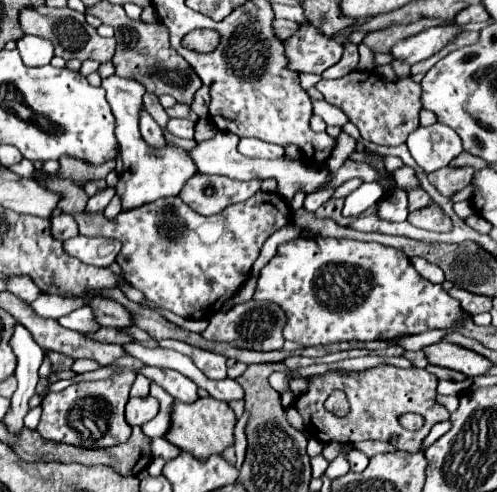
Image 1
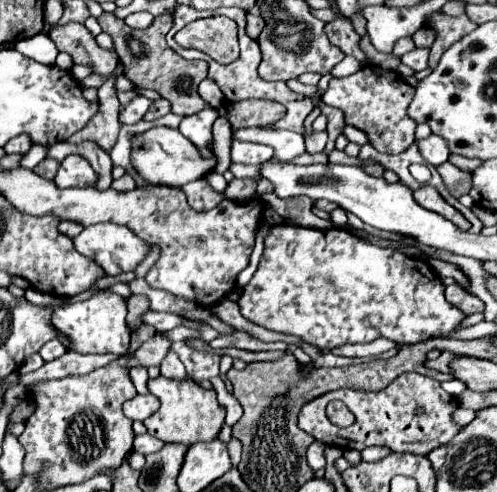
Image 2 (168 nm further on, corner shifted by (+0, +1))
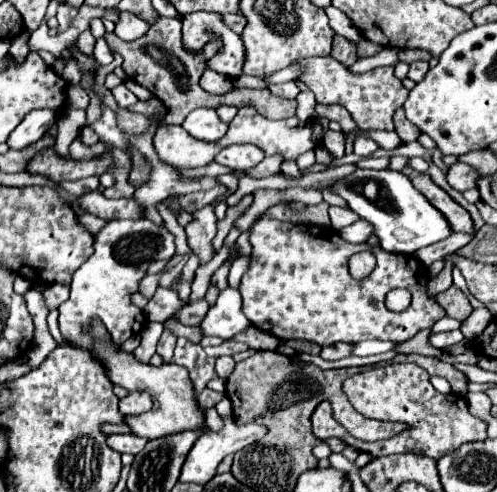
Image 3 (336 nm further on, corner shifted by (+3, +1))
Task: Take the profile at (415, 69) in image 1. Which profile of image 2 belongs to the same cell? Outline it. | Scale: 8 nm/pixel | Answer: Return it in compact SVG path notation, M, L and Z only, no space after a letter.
M433 13L427 19L425 25L433 27L437 31L437 41L430 48L430 51L433 51L433 55L430 55L428 60L428 66L433 69L439 63L441 55L445 53L445 49L449 49L455 41L459 41L465 35L469 35L477 27L467 15L447 17L443 13Z

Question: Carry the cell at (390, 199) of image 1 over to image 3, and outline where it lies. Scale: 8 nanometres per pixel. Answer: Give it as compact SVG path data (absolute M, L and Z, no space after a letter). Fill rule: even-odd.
M358 169L350 177L332 185L330 189L336 191L348 203L348 207L354 209L362 219L374 225L374 233L380 239L380 247L388 253L410 255L416 249L446 239L452 233L448 221L444 221L444 215L440 215L440 211L432 207L428 199L418 189L414 189L410 179L400 171ZM368 181L370 181L370 195L366 193Z

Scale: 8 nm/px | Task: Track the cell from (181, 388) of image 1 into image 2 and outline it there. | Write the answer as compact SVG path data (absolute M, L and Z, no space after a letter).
M167 353L167 357L161 361L161 375L167 379L175 379L175 381L185 381L187 379L187 371L185 365L179 361L179 357L175 353Z

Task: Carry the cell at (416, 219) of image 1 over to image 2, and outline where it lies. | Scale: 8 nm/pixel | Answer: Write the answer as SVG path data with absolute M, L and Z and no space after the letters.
M421 187L421 189L417 189L413 195L415 195L415 201L417 201L423 209L429 209L429 211L439 213L441 217L453 221L459 229L467 231L467 229L471 227L471 223L469 223L457 209L453 209L451 205L447 205L447 203L443 201L443 197L437 193L435 187Z

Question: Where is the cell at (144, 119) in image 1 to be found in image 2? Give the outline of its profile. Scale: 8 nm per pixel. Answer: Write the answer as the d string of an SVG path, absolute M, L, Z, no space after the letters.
M135 97L131 103L127 103L121 109L121 123L135 125L135 123L143 121L143 117L151 109L151 105L153 105L151 99L147 99L147 97Z

